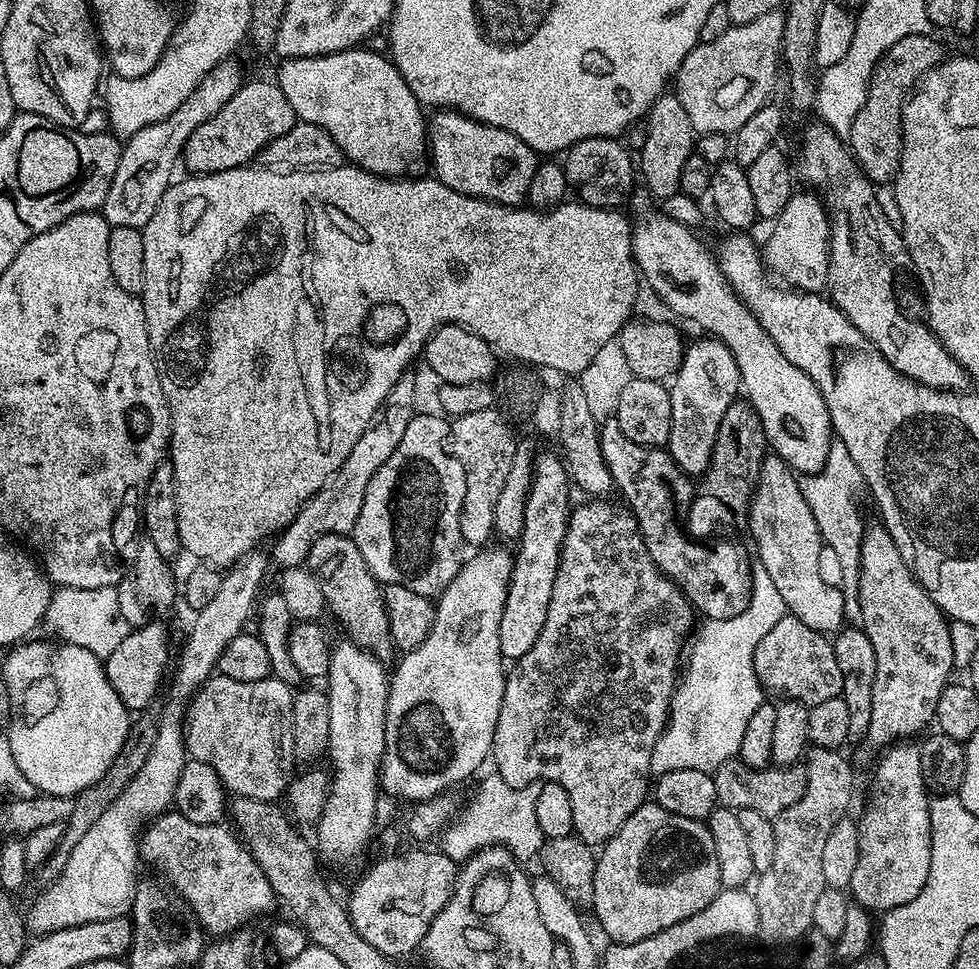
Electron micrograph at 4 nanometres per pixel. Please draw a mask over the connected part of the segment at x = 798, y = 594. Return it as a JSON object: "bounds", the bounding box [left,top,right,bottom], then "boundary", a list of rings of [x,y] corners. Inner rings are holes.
{"bounds":[746,455,845,634],"boundary":[[[765,455],[746,519],[752,540],[756,543],[756,552],[760,555],[759,567],[764,568],[774,586],[778,586],[778,594],[782,594],[782,602],[786,602],[788,612],[806,622],[810,630],[825,634],[835,634],[845,627],[844,596],[834,585],[824,581],[824,572],[820,569],[822,537],[818,522],[814,522],[810,506],[806,506],[797,473],[782,457]]]}

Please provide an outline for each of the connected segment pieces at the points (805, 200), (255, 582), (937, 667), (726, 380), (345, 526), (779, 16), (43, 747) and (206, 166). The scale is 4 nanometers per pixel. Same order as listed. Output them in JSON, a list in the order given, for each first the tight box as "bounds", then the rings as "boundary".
[{"bounds":[762,191,828,294],"boundary":[[[793,191],[785,208],[775,216],[772,233],[762,244],[762,259],[765,269],[775,273],[787,287],[820,294],[828,283],[828,209],[815,191],[806,191]]]},{"bounds":[26,550,270,934],"boundary":[[[253,550],[231,565],[222,575],[222,587],[218,589],[216,597],[191,617],[192,629],[184,640],[184,649],[178,652],[180,665],[177,668],[175,665],[170,678],[172,686],[168,690],[168,701],[164,709],[158,712],[158,738],[154,738],[154,747],[145,765],[134,776],[134,782],[130,782],[130,786],[118,794],[118,802],[114,802],[114,806],[110,806],[110,810],[106,810],[106,814],[102,814],[102,818],[98,818],[98,822],[86,830],[82,842],[74,846],[60,877],[39,893],[40,897],[33,902],[32,909],[26,912],[29,933],[47,934],[66,926],[102,922],[131,913],[138,883],[136,867],[142,864],[138,837],[145,825],[173,807],[178,778],[184,763],[190,759],[184,744],[188,705],[196,691],[212,679],[217,671],[218,658],[222,658],[222,650],[226,650],[228,643],[245,631],[247,624],[244,623],[248,615],[250,620],[257,607],[261,595],[260,583],[270,565],[269,557],[265,553],[264,557],[262,553]]]},{"bounds":[855,526,954,750],"boundary":[[[883,526],[869,527],[864,533],[860,579],[855,588],[860,599],[859,623],[870,638],[874,659],[878,661],[878,674],[874,674],[874,710],[866,740],[884,750],[897,742],[916,738],[912,736],[919,737],[925,731],[923,728],[935,721],[938,698],[950,683],[948,675],[954,672],[950,621],[917,582],[912,569],[902,562],[894,538],[890,538]]]},{"bounds":[666,337,741,476],"boundary":[[[715,337],[702,338],[704,339],[687,345],[684,360],[669,387],[671,432],[666,450],[679,468],[689,476],[700,476],[707,471],[718,426],[741,391],[740,371],[729,348]]]},{"bounds":[270,374,417,569],"boundary":[[[405,374],[394,382],[390,394],[386,394],[384,405],[377,412],[370,427],[354,442],[354,450],[338,466],[336,473],[309,498],[292,523],[275,539],[276,546],[270,551],[273,561],[280,563],[281,569],[301,567],[308,559],[310,546],[322,534],[351,534],[358,522],[358,514],[362,510],[362,501],[366,499],[366,486],[370,486],[370,478],[378,474],[382,462],[394,454],[398,442],[402,442],[402,434],[406,434],[406,426],[410,426],[412,417],[417,415],[416,380],[412,374]]]},{"bounds":[674,8,786,134],"boundary":[[[780,8],[770,10],[770,14],[762,14],[762,18],[754,18],[754,22],[746,22],[745,24],[733,24],[731,28],[726,30],[726,34],[721,34],[719,38],[714,38],[714,42],[706,42],[705,44],[697,44],[694,50],[690,50],[690,54],[686,54],[686,58],[682,62],[679,72],[674,77],[674,95],[681,100],[681,104],[689,122],[697,133],[702,132],[726,132],[734,134],[738,130],[738,126],[742,126],[742,122],[746,122],[746,118],[750,118],[750,114],[754,114],[754,110],[758,110],[763,104],[769,103],[772,91],[776,88],[776,75],[782,72],[782,49],[784,46],[784,27],[786,26],[786,18]]]},{"bounds":[4,638,130,797],"boundary":[[[32,638],[27,642],[15,645],[9,651],[12,653],[4,660],[4,684],[8,687],[9,698],[12,699],[12,717],[8,720],[6,741],[10,744],[10,751],[14,754],[14,760],[18,764],[18,768],[33,784],[37,793],[45,796],[75,797],[77,792],[86,790],[86,786],[98,782],[98,778],[102,778],[106,774],[106,770],[110,770],[110,762],[114,762],[114,754],[118,754],[118,750],[122,750],[122,742],[128,733],[130,710],[122,702],[122,698],[118,698],[114,686],[110,686],[110,678],[104,669],[105,661],[101,657],[90,654],[90,650],[82,650],[82,646],[74,646],[63,642],[47,644],[44,640],[36,639]]]},{"bounds":[182,80,298,176],"boundary":[[[251,80],[240,85],[234,98],[230,98],[230,102],[226,102],[226,106],[222,106],[214,118],[202,122],[202,126],[190,134],[182,153],[182,164],[189,168],[189,173],[205,176],[251,165],[255,161],[252,159],[255,156],[257,159],[265,146],[274,142],[274,138],[282,138],[282,134],[298,123],[296,112],[290,102],[286,102],[286,94],[282,94],[279,83]]]}]

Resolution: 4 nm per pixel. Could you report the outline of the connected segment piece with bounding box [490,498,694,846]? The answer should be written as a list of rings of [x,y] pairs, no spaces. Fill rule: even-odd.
[[[592,498],[587,502],[589,504],[577,503],[571,509],[566,538],[560,551],[558,570],[554,574],[550,610],[546,610],[546,622],[542,622],[542,634],[538,634],[534,646],[530,646],[530,650],[526,650],[526,654],[522,654],[522,658],[515,661],[513,668],[516,669],[513,672],[511,669],[507,673],[502,694],[502,710],[498,714],[498,726],[494,730],[490,760],[491,763],[496,763],[494,772],[501,775],[512,787],[524,787],[535,779],[562,786],[562,790],[570,794],[570,807],[574,809],[575,835],[589,846],[603,846],[620,829],[622,822],[626,822],[626,818],[630,818],[630,814],[634,814],[634,810],[638,810],[640,805],[649,799],[650,754],[668,724],[668,713],[672,710],[672,695],[676,693],[678,683],[676,659],[679,656],[681,659],[686,641],[693,631],[694,609],[680,587],[656,568],[655,562],[646,550],[644,539],[640,537],[640,528],[627,507],[619,503],[607,504],[609,501],[604,498]]]

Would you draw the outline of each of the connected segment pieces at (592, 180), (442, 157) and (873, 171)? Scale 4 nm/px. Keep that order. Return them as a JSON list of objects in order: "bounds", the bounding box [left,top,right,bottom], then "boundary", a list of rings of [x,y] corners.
[{"bounds":[562,136,634,209],"boundary":[[[610,136],[586,138],[568,149],[562,160],[562,167],[567,187],[572,192],[576,191],[575,199],[592,208],[619,209],[620,203],[623,200],[625,203],[634,191],[634,156],[619,139]]]},{"bounds":[428,110,538,206],"boundary":[[[436,110],[431,113],[428,124],[428,150],[430,168],[432,164],[433,170],[436,171],[433,172],[435,179],[450,186],[450,190],[458,190],[467,196],[477,196],[480,200],[491,200],[494,204],[520,206],[527,201],[530,182],[538,165],[538,153],[514,134],[498,126],[471,120],[460,112]]]},{"bounds":[847,34,946,186],"boundary":[[[910,34],[902,38],[902,42],[894,42],[894,46],[886,50],[886,54],[872,71],[866,102],[862,102],[862,110],[858,110],[858,118],[854,118],[848,131],[847,147],[864,176],[876,186],[891,185],[900,169],[900,119],[904,113],[905,102],[910,99],[921,78],[945,59],[946,52],[934,37],[932,34]]]}]

